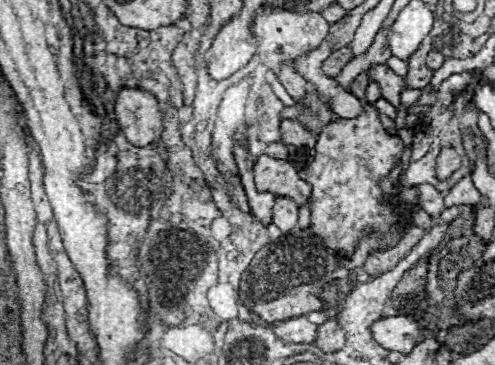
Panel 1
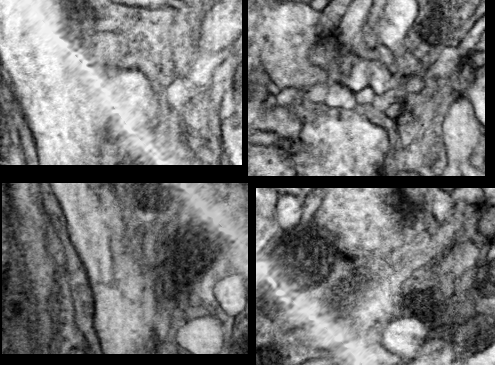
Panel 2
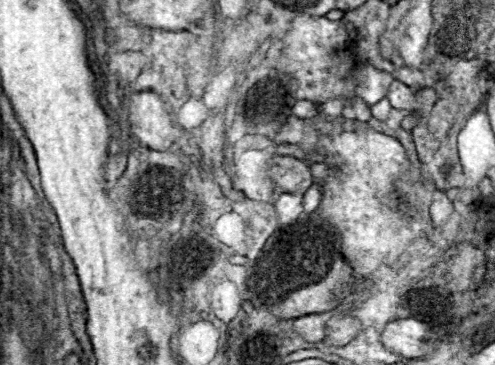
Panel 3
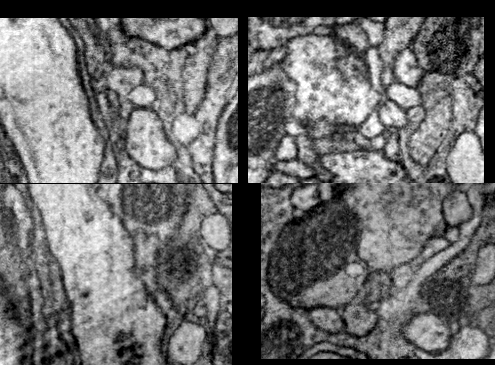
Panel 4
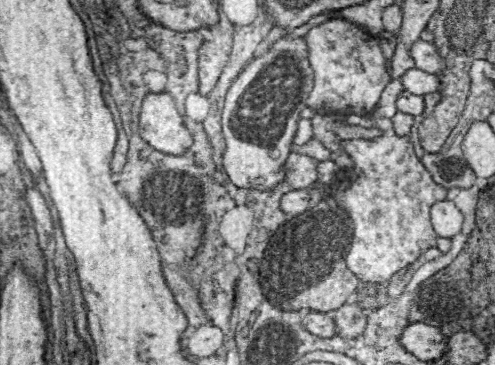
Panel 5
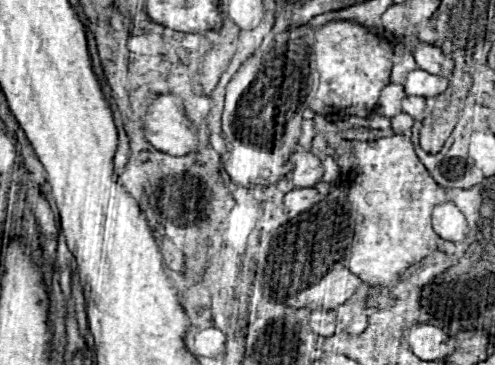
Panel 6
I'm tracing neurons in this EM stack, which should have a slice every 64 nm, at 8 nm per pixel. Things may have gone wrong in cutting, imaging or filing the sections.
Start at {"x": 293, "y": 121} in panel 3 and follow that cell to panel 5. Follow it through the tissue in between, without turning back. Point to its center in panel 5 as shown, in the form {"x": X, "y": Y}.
{"x": 304, "y": 135}

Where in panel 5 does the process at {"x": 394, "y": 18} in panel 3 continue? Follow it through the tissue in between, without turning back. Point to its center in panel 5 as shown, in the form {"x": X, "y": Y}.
{"x": 417, "y": 9}

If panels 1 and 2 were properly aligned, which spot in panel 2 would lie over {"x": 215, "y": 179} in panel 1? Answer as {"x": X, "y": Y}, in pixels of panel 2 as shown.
{"x": 203, "y": 157}

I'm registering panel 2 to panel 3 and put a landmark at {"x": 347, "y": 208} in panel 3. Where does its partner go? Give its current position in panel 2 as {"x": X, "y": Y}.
{"x": 350, "y": 208}

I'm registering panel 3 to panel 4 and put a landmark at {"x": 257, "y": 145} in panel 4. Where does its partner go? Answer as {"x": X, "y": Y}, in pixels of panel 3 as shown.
{"x": 269, "y": 128}

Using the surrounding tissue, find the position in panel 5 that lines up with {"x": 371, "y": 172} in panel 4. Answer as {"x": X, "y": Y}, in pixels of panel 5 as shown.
{"x": 383, "y": 155}

